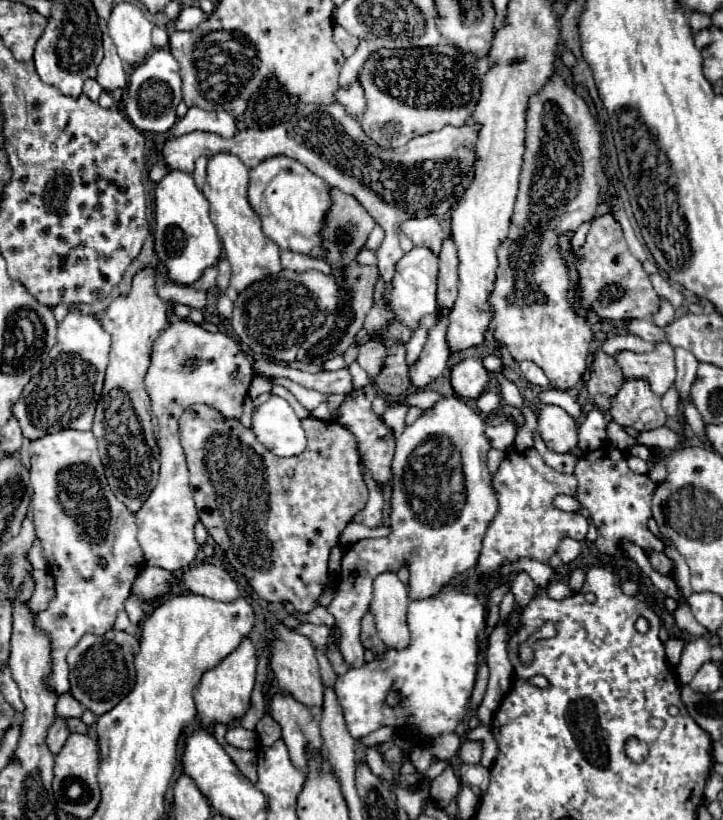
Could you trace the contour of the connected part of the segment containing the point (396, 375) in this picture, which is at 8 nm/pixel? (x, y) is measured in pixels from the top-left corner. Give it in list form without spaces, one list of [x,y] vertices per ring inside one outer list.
[[[397,344],[389,348],[389,356],[385,360],[385,366],[381,368],[375,384],[377,388],[389,396],[391,400],[397,400],[407,394],[409,390],[409,366],[405,360],[405,346]]]

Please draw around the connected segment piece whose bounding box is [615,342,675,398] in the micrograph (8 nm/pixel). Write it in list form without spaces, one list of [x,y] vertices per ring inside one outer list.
[[[667,342],[655,344],[653,352],[633,354],[619,352],[617,364],[621,366],[625,378],[647,380],[651,390],[661,398],[675,382],[675,348]]]

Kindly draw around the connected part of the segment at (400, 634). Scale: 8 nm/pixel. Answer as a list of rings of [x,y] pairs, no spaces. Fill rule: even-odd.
[[[385,572],[377,576],[373,582],[373,600],[371,612],[368,615],[399,644],[400,648],[407,648],[409,644],[409,630],[405,622],[409,598],[405,584],[393,572]]]

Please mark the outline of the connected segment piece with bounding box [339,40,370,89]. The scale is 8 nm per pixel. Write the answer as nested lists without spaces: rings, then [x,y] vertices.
[[[361,40],[355,54],[346,58],[342,66],[339,75],[339,85],[341,87],[344,87],[345,89],[350,87],[363,67],[365,60],[369,57],[369,54],[368,41]]]

